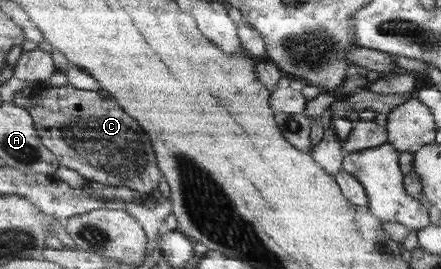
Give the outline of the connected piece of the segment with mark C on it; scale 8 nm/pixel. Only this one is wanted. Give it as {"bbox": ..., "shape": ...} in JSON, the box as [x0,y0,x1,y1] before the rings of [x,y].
{"bbox":[28,83,164,195],"shape":[[[67,83],[61,88],[34,89],[34,105],[28,110],[34,118],[39,136],[58,158],[59,164],[76,170],[85,178],[108,186],[126,186],[139,195],[148,195],[159,188],[164,174],[159,168],[149,133],[117,101],[93,90],[79,90]]]}

